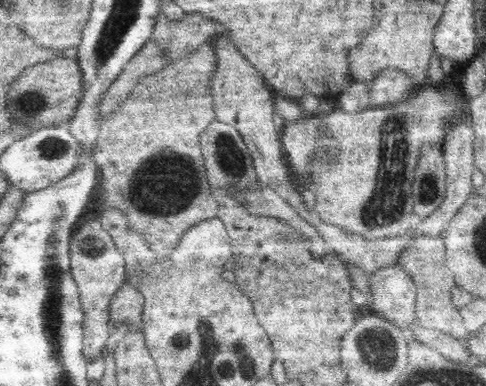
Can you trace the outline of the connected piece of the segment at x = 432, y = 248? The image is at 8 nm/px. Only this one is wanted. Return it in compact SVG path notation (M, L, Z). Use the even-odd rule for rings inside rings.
M432 236L416 239L410 247L402 250L402 255L398 256L397 265L414 280L417 290L416 317L419 325L425 328L440 330L446 335L456 337L456 339L465 342L466 335L470 335L462 321L461 313L454 303L452 303L451 291L456 287L454 277L446 273L446 255L444 255L444 239L438 236L438 239L432 239Z

